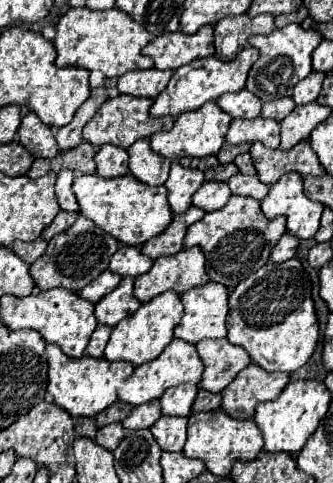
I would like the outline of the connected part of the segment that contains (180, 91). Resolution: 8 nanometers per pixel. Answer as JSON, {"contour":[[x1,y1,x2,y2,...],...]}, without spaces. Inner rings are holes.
{"contour":[[245,47,243,51,239,51,239,55,233,61,221,61,219,57,211,55,211,57,197,59,197,61,191,61,191,63,175,69,169,85,153,101,151,111,149,111,151,117,165,117,165,115,177,117,181,113,199,109,205,101,219,99,223,93,241,91,245,87,247,73,249,73,251,65,257,61,257,57,259,57,259,51,255,51,253,47]]}

